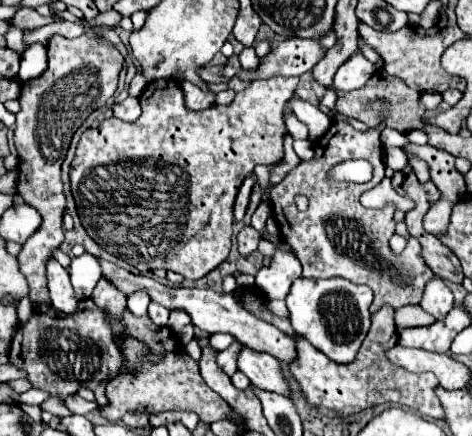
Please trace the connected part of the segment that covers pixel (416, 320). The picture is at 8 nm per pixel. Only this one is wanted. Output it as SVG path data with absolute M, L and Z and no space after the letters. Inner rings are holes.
M420 306L398 308L394 314L394 320L396 320L398 328L416 328L416 326L432 324L432 316L428 316L428 312L424 312Z

